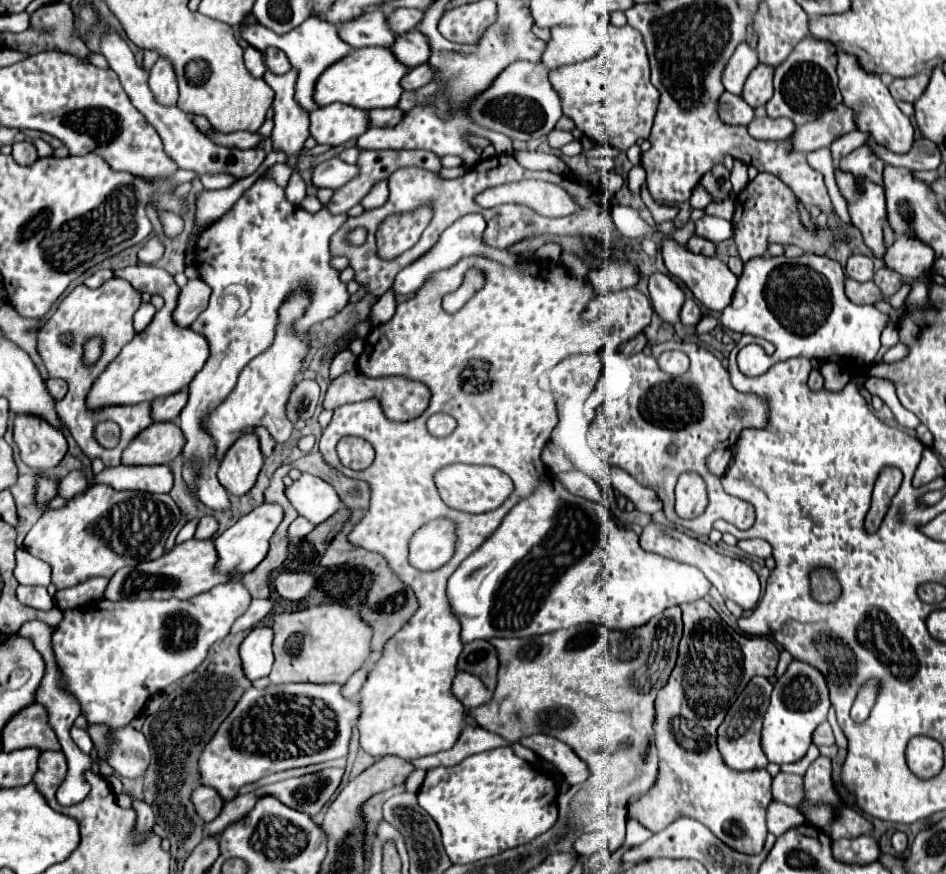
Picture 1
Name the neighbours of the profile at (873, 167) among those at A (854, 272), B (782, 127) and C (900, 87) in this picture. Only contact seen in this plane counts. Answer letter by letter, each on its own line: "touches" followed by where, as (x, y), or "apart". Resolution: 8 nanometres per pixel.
A: apart
B: apart
C: apart

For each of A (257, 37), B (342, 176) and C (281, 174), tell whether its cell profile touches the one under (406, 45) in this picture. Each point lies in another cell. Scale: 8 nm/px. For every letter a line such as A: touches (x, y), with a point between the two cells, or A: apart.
A: apart
B: apart
C: apart

